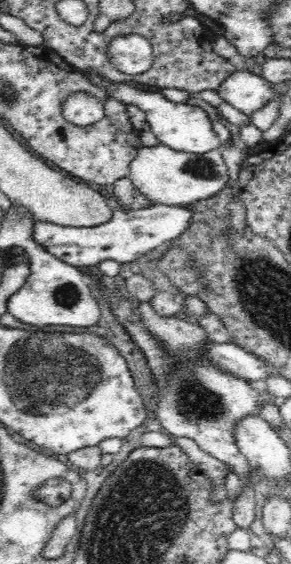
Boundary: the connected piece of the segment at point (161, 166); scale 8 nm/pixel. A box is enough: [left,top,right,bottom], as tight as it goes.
[129,144,229,206]

